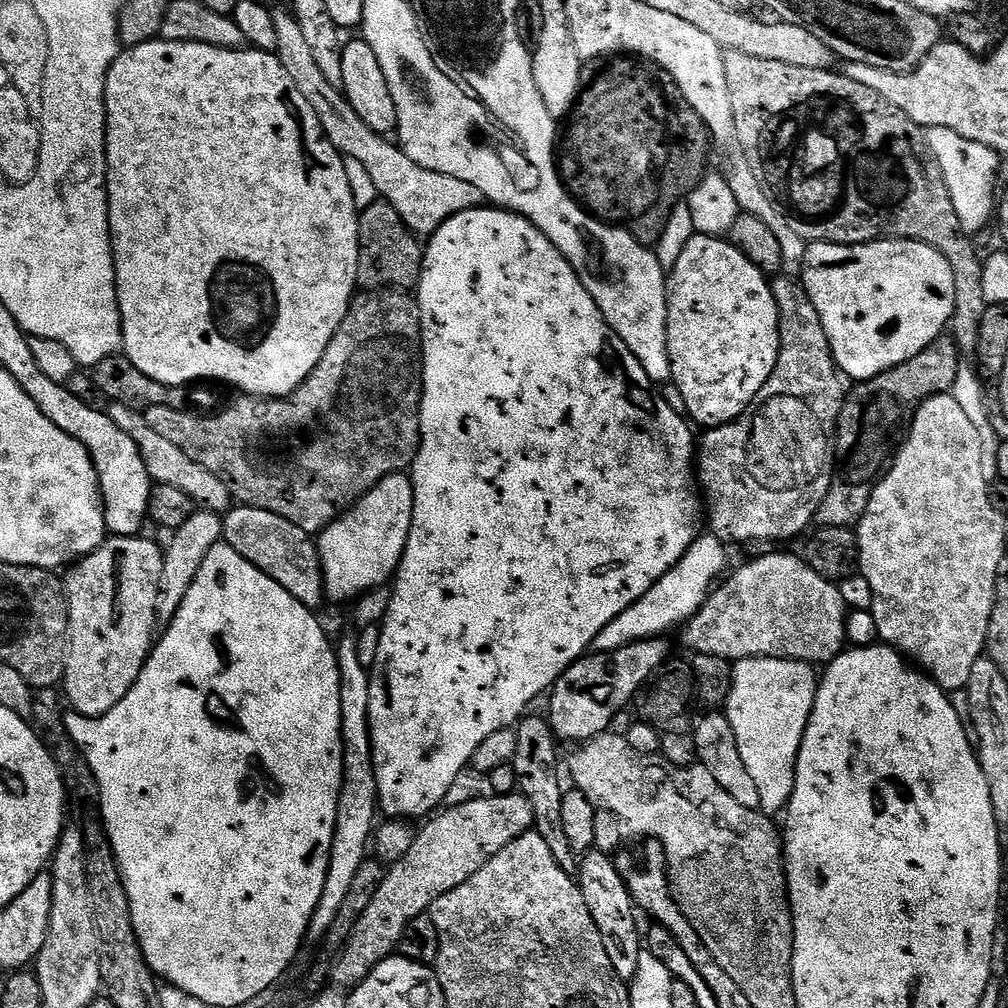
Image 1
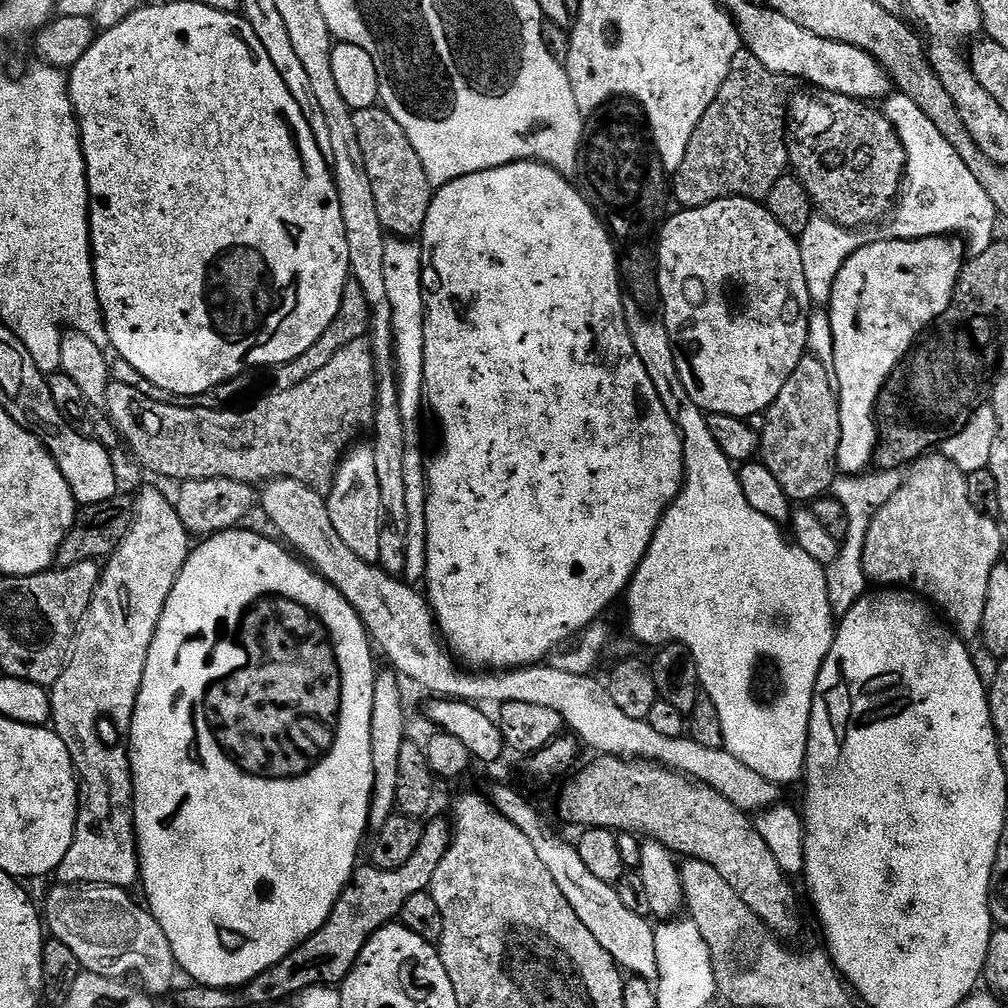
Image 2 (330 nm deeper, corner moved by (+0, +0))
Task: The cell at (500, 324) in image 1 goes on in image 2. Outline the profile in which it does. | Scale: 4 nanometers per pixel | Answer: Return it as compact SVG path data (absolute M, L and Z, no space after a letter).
M516 160L501 168L491 168L485 172L466 174L462 178L454 178L454 182L439 185L433 191L430 210L426 214L424 231L418 237L418 243L424 252L422 258L422 286L424 287L424 329L426 330L426 366L424 367L424 395L430 416L436 419L440 427L440 449L431 453L426 464L426 487L428 501L426 502L426 574L423 583L428 584L426 599L432 606L432 614L436 617L436 626L440 629L441 637L453 657L468 666L480 670L507 670L510 668L530 668L547 661L557 648L568 643L573 636L584 631L591 624L597 623L600 616L616 599L627 593L628 585L632 583L634 574L658 530L661 518L676 499L684 486L684 444L680 441L680 432L675 422L666 414L666 406L662 406L662 398L658 398L658 390L654 390L654 382L650 382L650 374L646 374L646 366L642 366L642 358L634 350L634 342L630 338L628 323L624 317L626 303L620 279L620 262L618 248L614 243L605 223L596 215L588 203L588 197L579 187L572 185L569 177L563 176L549 164L540 164L536 160Z

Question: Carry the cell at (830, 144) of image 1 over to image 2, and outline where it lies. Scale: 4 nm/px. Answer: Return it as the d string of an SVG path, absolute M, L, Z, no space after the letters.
M808 90L791 97L788 106L788 162L791 171L806 186L817 213L824 220L833 220L845 230L860 230L876 224L888 211L893 211L906 179L906 150L883 111L863 100L823 90Z

